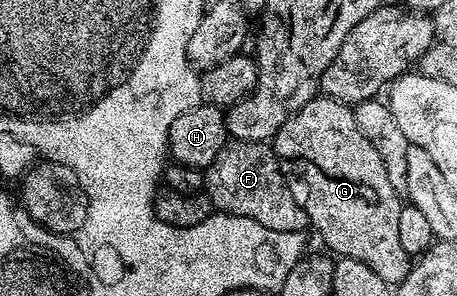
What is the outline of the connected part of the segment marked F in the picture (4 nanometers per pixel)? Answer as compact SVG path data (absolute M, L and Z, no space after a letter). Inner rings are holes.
M229 140L227 145L218 151L218 159L210 163L204 173L204 189L212 200L213 210L220 213L233 213L239 217L249 217L274 231L290 231L304 233L309 228L308 212L304 209L301 198L291 189L289 178L282 168L280 160L276 158L276 151L271 144L263 141L234 141Z

